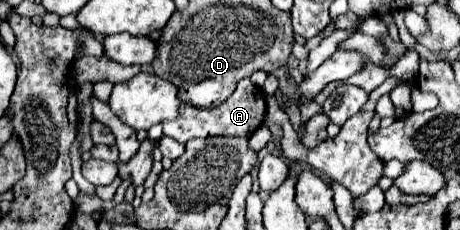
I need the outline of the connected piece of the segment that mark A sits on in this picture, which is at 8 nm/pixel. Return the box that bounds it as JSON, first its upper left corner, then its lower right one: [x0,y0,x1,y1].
[163,79,267,143]

